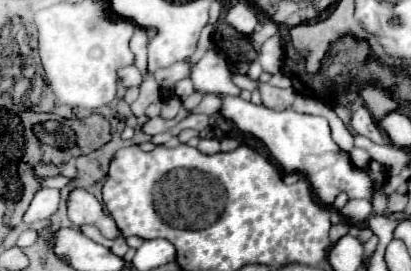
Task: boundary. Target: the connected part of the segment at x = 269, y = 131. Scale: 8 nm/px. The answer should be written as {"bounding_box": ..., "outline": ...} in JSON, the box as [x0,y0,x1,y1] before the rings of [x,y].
{"bounding_box":[219,96,387,204],"outline":[[[219,96],[221,114],[231,120],[241,132],[253,134],[269,148],[271,156],[283,166],[285,172],[301,172],[313,186],[313,192],[323,204],[333,204],[339,192],[345,192],[349,198],[371,198],[375,188],[387,180],[387,172],[381,164],[371,162],[367,170],[353,168],[347,154],[331,140],[329,123],[323,116],[311,116],[287,110],[273,110],[263,104],[253,104],[241,96]]]}

